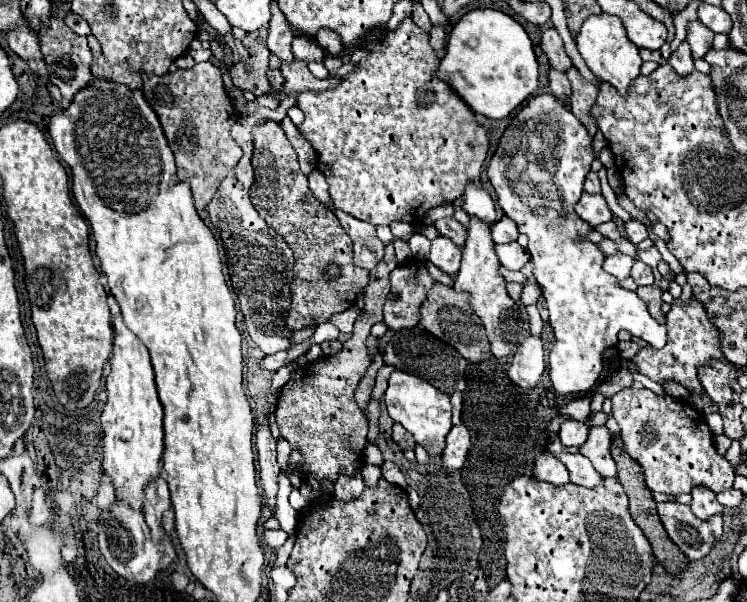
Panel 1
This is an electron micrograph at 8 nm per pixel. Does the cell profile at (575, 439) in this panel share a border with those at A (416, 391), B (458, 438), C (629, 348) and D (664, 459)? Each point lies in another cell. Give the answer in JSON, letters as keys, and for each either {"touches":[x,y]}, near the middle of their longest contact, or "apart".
{"A":"apart","B":"apart","C":"apart","D":"apart"}

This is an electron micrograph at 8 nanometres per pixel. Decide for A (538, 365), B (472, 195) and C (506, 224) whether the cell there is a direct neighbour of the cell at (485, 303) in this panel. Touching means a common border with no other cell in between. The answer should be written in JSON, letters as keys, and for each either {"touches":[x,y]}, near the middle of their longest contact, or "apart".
{"A":{"touches":[520,344]},"B":{"touches":[481,218]},"C":{"touches":[491,235]}}

